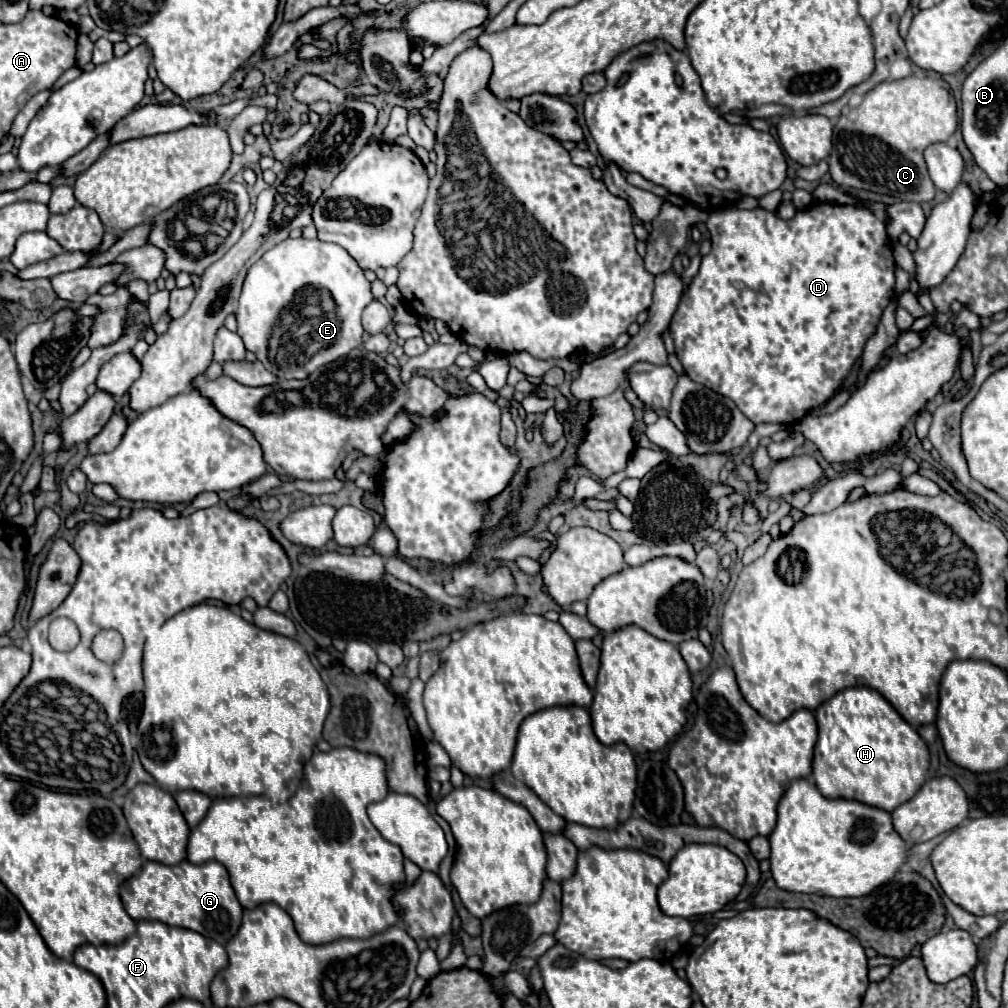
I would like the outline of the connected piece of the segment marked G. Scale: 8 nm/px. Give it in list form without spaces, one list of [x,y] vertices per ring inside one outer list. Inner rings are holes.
[[[144,861],[142,869],[122,883],[120,897],[126,913],[134,921],[152,919],[174,927],[184,927],[214,939],[220,945],[226,945],[228,939],[236,935],[236,927],[240,927],[242,905],[238,903],[228,881],[226,867],[218,861],[206,861],[202,865],[194,865],[190,861],[182,861],[178,865]]]

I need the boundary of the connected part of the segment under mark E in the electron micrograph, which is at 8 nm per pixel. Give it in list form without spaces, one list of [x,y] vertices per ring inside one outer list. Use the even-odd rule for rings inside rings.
[[[288,237],[284,243],[278,243],[264,253],[248,269],[236,311],[238,335],[242,337],[246,349],[252,351],[278,379],[306,379],[318,367],[334,363],[362,345],[364,329],[360,315],[372,299],[374,297],[364,271],[340,245],[324,243],[320,239],[308,241],[304,237]]]

